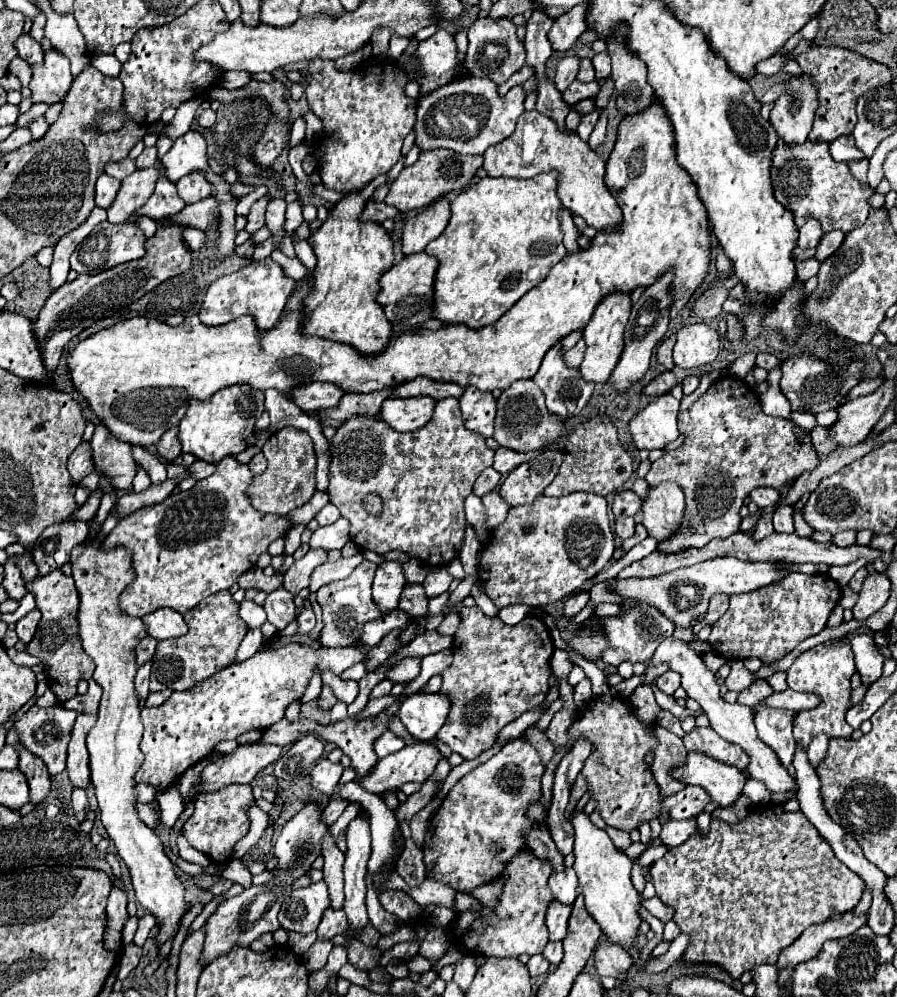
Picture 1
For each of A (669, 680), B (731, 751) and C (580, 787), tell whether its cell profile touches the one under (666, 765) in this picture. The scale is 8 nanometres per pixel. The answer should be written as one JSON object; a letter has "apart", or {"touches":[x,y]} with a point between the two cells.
{"A":"apart","B":{"touches":[683,745]},"C":"apart"}

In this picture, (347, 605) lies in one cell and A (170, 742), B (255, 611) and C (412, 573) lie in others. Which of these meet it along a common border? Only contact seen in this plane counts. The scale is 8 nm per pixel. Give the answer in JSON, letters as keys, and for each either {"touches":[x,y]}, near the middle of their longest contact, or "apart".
{"A":{"touches":[356,640]},"B":"apart","C":"apart"}

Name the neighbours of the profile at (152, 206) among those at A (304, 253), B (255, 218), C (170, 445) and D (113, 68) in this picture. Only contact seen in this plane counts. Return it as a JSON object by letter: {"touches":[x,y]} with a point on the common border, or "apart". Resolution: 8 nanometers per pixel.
{"A":"apart","B":"apart","C":"apart","D":"apart"}

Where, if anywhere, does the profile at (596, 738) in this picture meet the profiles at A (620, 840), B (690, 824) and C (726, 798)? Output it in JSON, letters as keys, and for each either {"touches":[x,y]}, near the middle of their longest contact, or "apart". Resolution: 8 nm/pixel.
{"A":{"touches":[617,828]},"B":{"touches":[682,819]},"C":{"touches":[703,790]}}

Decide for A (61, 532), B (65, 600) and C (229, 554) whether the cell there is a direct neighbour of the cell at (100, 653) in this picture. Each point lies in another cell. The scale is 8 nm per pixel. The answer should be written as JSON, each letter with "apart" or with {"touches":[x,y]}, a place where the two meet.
{"A":{"touches":[77,545]},"B":{"touches":[78,626]},"C":{"touches":[129,583]}}

